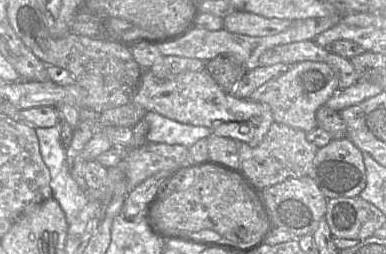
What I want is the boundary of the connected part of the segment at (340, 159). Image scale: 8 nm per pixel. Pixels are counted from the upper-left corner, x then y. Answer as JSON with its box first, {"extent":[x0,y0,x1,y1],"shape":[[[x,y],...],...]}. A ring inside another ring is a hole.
{"extent":[307,137,366,199],"shape":[[[347,137],[331,140],[318,149],[307,176],[317,183],[328,199],[359,196],[366,185],[366,169],[362,152]]]}

